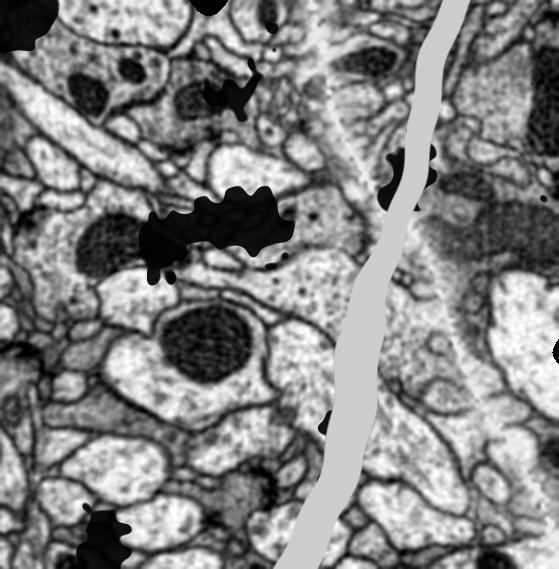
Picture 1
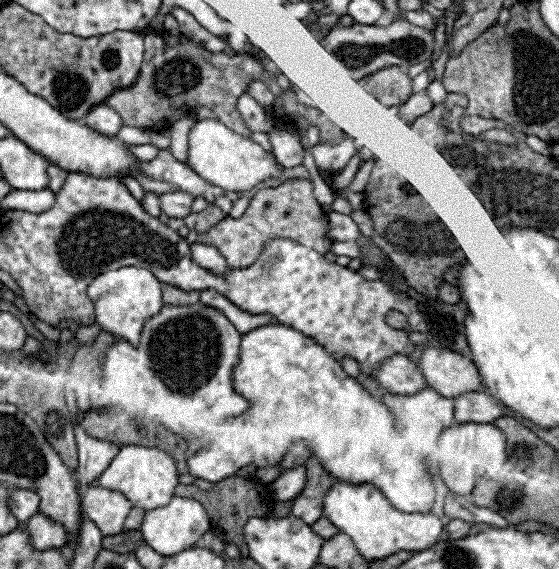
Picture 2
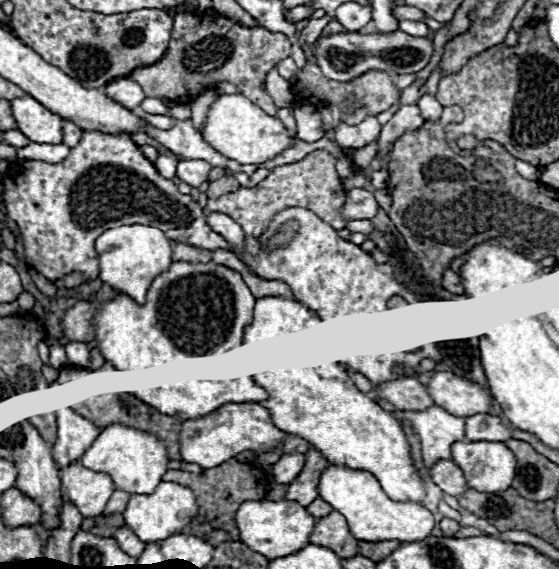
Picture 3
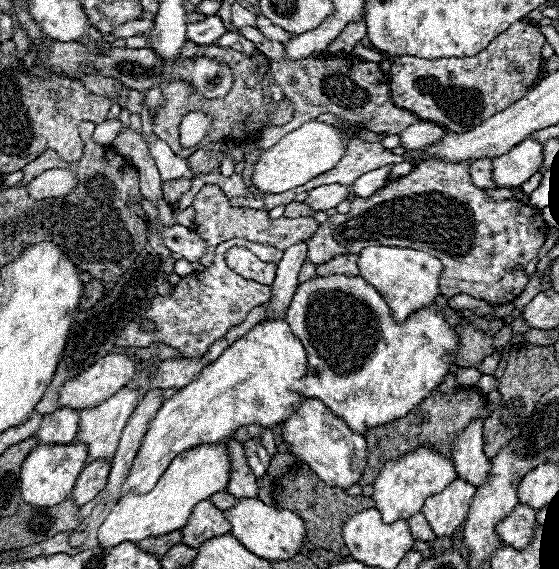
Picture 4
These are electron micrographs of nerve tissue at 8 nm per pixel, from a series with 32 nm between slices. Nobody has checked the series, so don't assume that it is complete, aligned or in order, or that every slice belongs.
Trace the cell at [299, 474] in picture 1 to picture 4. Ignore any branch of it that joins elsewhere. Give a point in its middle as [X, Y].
[257, 460]

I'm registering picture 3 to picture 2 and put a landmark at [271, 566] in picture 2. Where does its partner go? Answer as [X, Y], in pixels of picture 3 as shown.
[263, 548]

